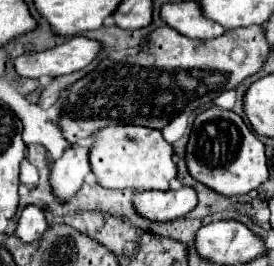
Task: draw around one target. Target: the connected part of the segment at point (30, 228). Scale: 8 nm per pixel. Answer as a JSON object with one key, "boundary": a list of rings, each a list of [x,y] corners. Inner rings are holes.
{"boundary":[[[26,206],[20,214],[20,220],[18,220],[18,228],[16,228],[16,236],[22,238],[22,242],[30,244],[34,240],[38,240],[44,230],[48,228],[46,224],[46,216],[40,208],[36,206]]]}

